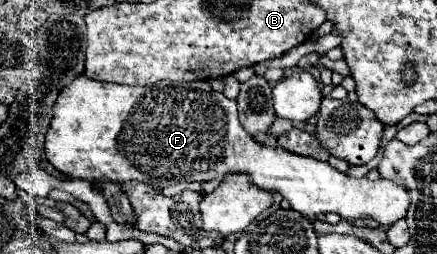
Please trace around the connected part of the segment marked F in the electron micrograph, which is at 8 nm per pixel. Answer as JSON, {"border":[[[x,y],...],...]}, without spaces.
{"border":[[[78,75],[68,87],[64,87],[54,103],[54,117],[46,133],[46,159],[64,175],[86,179],[86,181],[142,181],[154,189],[164,189],[180,181],[212,181],[234,173],[244,173],[250,181],[286,199],[292,209],[306,217],[318,217],[326,213],[338,213],[342,219],[376,219],[380,225],[392,225],[396,219],[406,217],[410,203],[404,187],[378,179],[350,177],[324,161],[312,157],[292,155],[280,147],[266,147],[252,139],[242,123],[238,121],[236,101],[226,99],[214,91],[206,81],[184,81],[184,83],[156,83],[154,87],[130,87],[120,83],[96,81],[88,75]]]}

